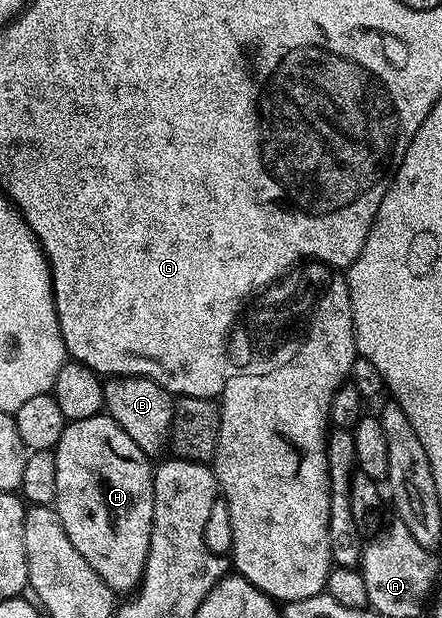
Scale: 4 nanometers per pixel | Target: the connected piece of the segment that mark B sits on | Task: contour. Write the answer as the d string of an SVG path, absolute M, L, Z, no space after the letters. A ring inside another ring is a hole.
M110 375L103 380L104 409L117 425L120 425L144 451L147 457L154 459L163 448L167 448L170 440L170 428L172 427L172 415L174 414L175 398L160 383L156 383L150 377L136 377L133 375Z

